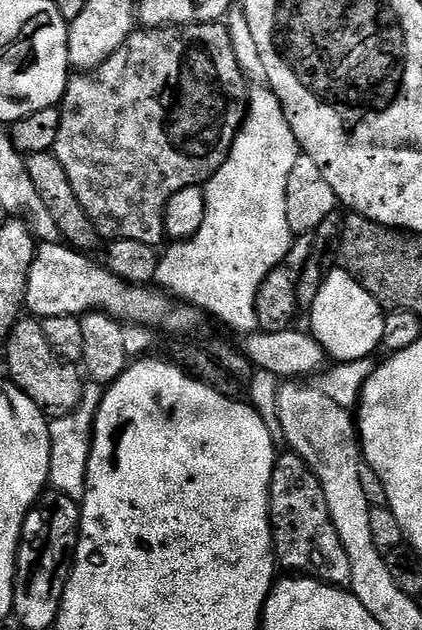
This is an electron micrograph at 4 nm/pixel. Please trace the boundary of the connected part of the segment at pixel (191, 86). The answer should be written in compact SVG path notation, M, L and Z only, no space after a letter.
M222 21L194 22L192 26L165 26L162 30L136 29L125 40L125 44L121 44L121 48L117 48L117 52L113 52L109 60L101 63L96 70L79 72L68 77L67 90L59 106L61 128L57 132L53 153L57 160L61 160L61 168L65 168L65 176L69 176L69 184L73 184L73 192L77 192L77 200L81 200L81 208L85 208L85 216L89 216L89 220L95 225L95 231L98 232L100 239L138 240L140 244L162 247L167 238L165 208L169 200L173 200L174 194L181 192L181 188L203 186L217 173L221 164L225 164L247 116L248 97L249 79L237 64L233 40Z

